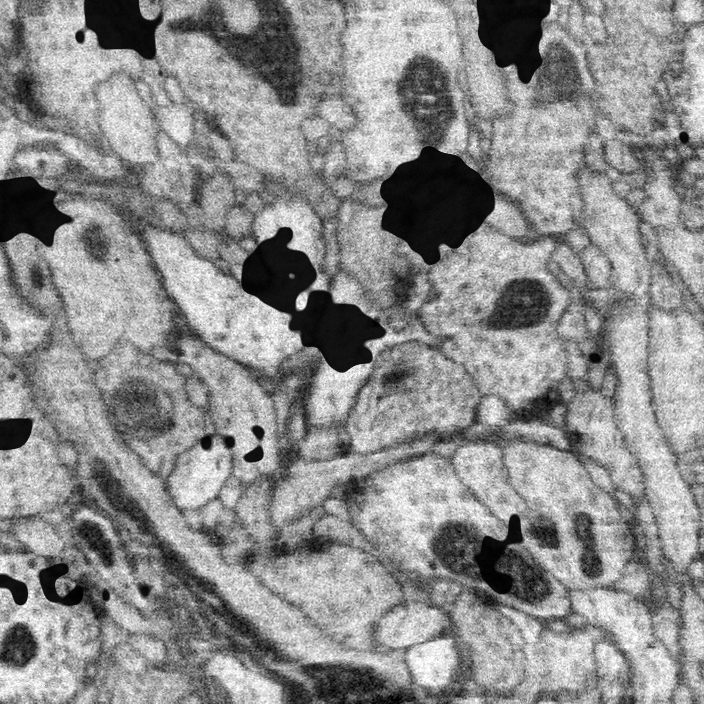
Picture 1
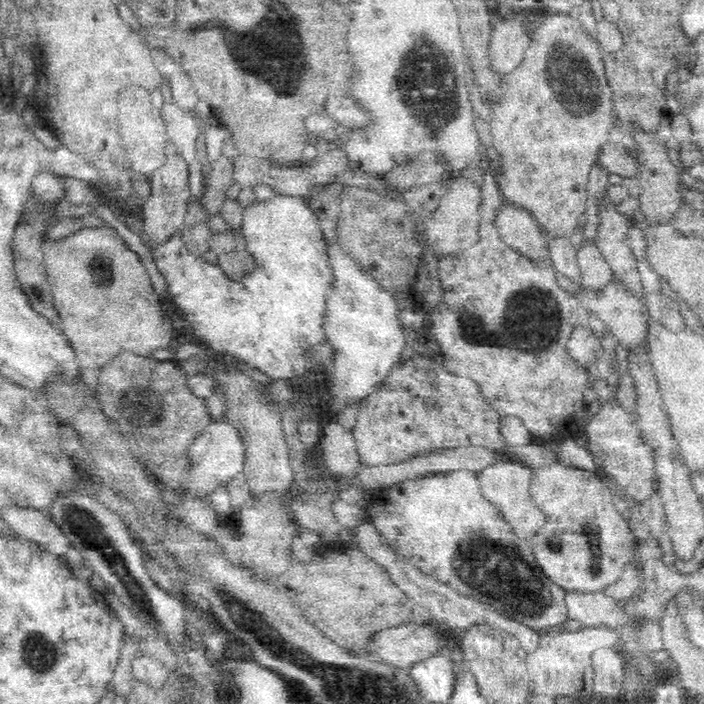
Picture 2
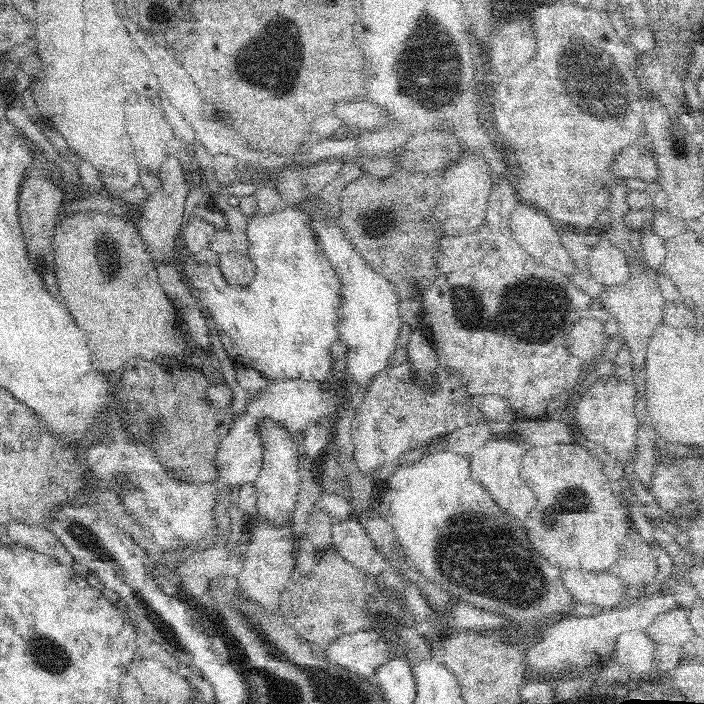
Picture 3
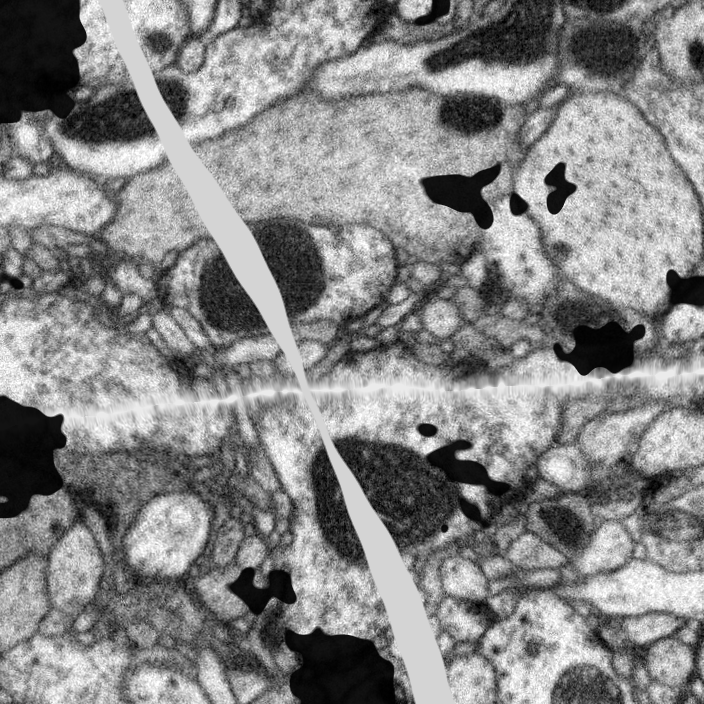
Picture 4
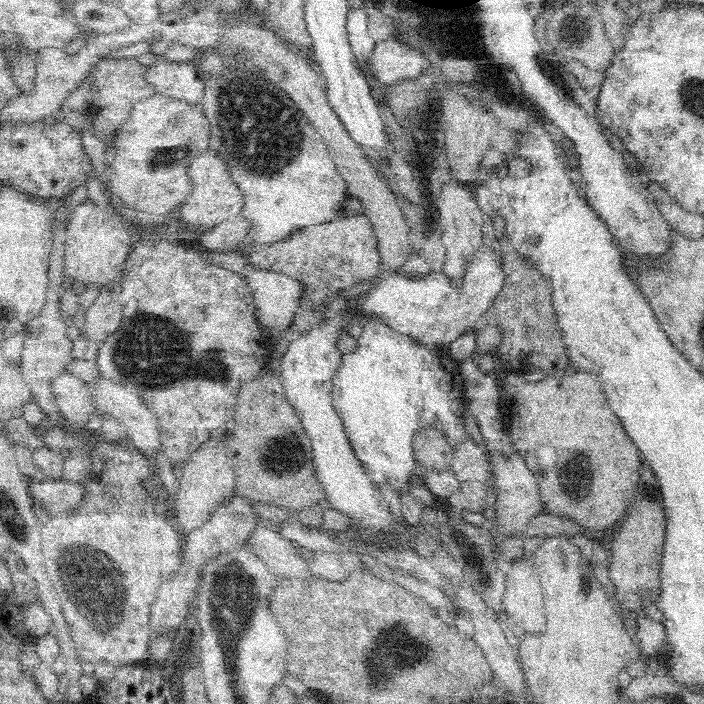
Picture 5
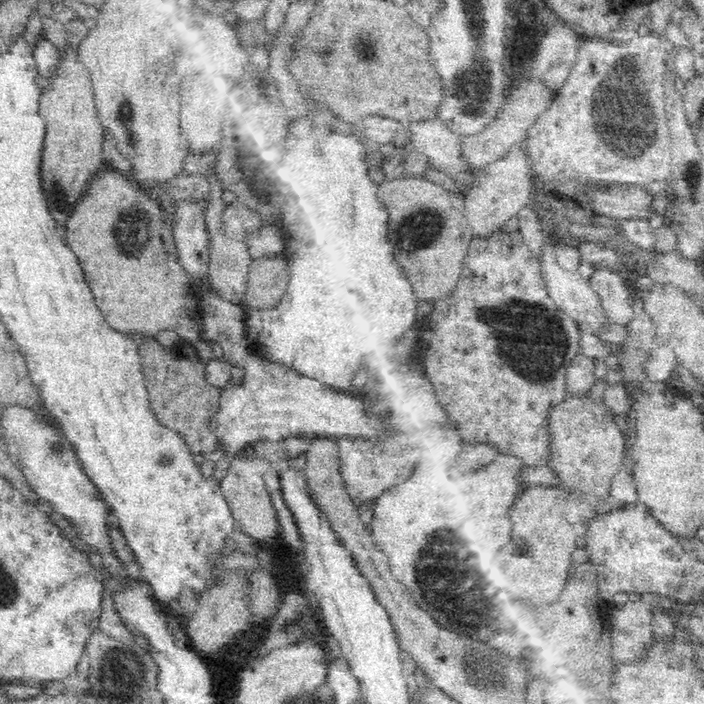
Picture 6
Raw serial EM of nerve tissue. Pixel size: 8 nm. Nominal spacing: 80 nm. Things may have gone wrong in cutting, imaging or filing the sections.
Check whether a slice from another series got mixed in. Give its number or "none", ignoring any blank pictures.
4

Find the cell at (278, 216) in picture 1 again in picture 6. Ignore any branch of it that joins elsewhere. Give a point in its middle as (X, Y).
(323, 325)

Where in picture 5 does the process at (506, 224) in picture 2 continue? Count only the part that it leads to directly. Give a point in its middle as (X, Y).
(144, 432)

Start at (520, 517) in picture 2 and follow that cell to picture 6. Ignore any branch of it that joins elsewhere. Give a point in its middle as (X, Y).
(487, 494)

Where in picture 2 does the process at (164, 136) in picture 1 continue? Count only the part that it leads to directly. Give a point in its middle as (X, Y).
(167, 209)

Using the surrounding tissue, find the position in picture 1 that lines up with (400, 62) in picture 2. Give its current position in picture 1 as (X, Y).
(401, 70)

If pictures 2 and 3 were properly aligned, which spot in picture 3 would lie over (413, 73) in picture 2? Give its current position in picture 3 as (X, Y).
(414, 61)

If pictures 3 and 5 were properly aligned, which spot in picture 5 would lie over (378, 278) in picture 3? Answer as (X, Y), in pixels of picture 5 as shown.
(300, 403)

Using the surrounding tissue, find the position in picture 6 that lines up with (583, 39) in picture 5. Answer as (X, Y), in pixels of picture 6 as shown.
(111, 659)

